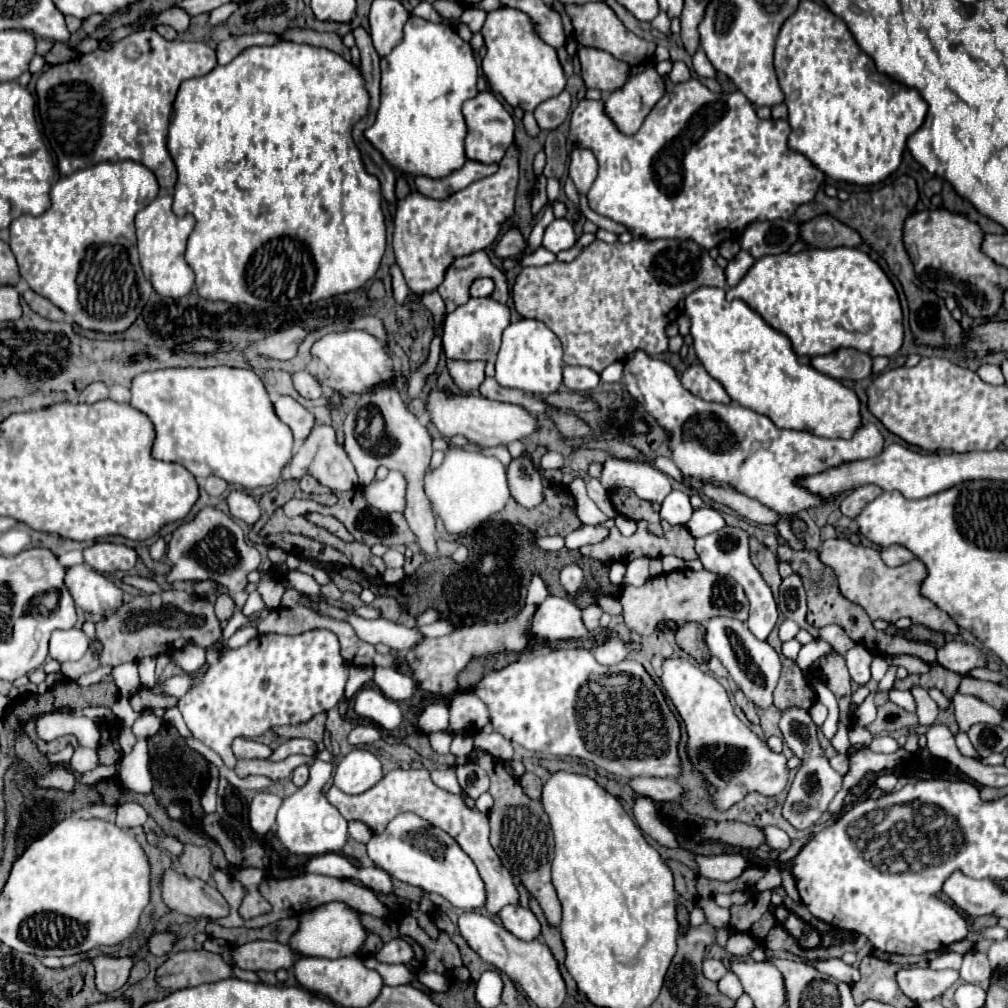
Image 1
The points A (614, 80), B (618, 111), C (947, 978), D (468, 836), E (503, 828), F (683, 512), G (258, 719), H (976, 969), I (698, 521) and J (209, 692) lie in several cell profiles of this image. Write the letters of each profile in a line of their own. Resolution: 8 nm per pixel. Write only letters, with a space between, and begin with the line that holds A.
A
B
C
D
E
F
G J
H
I

